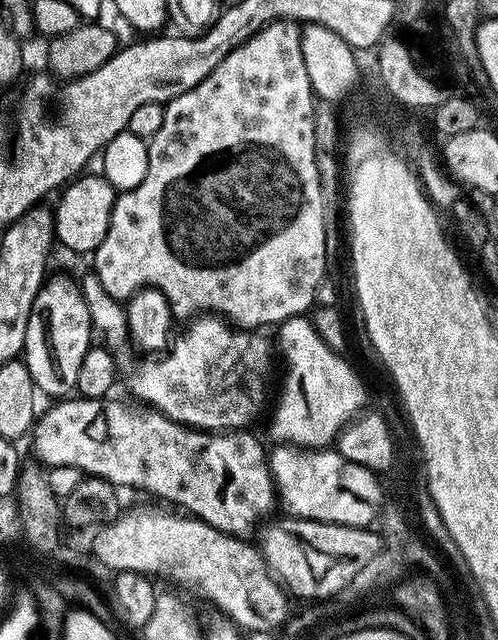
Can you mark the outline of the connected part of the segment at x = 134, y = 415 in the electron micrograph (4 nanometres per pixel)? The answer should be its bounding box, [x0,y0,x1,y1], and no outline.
[31,395,277,538]

